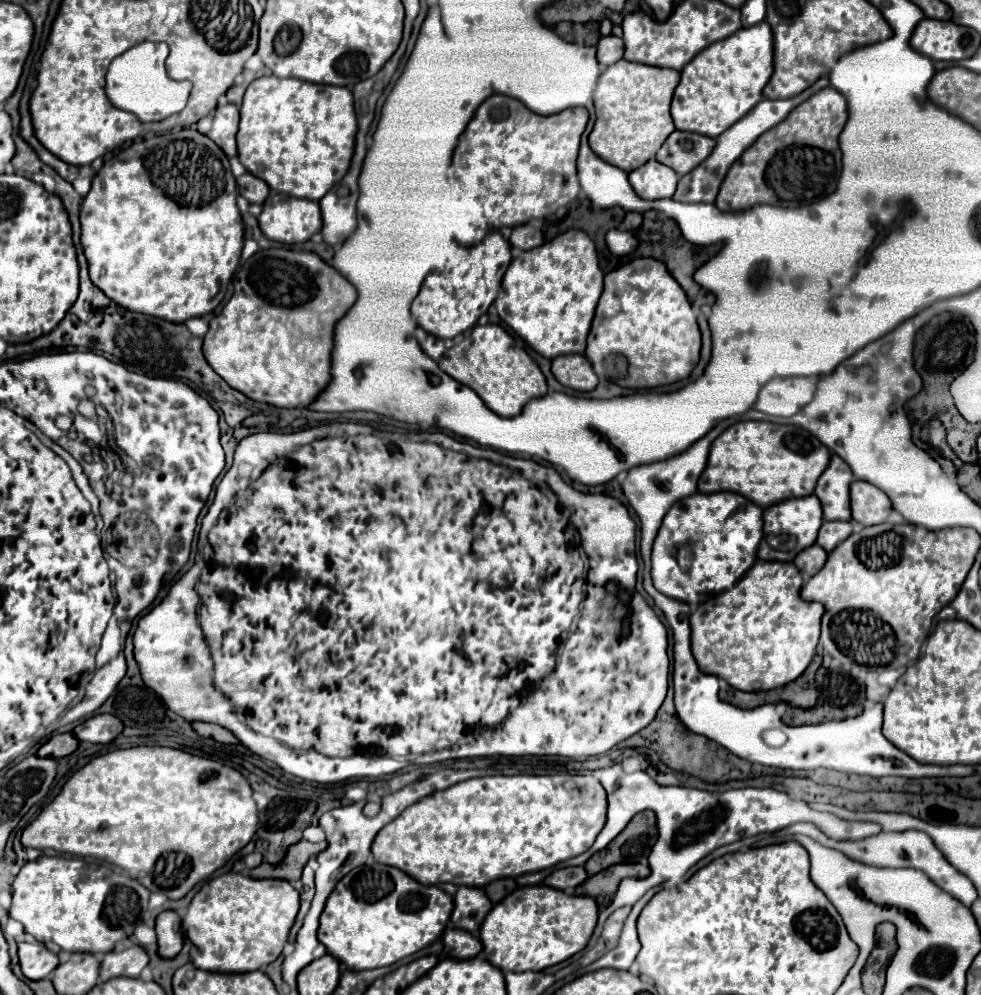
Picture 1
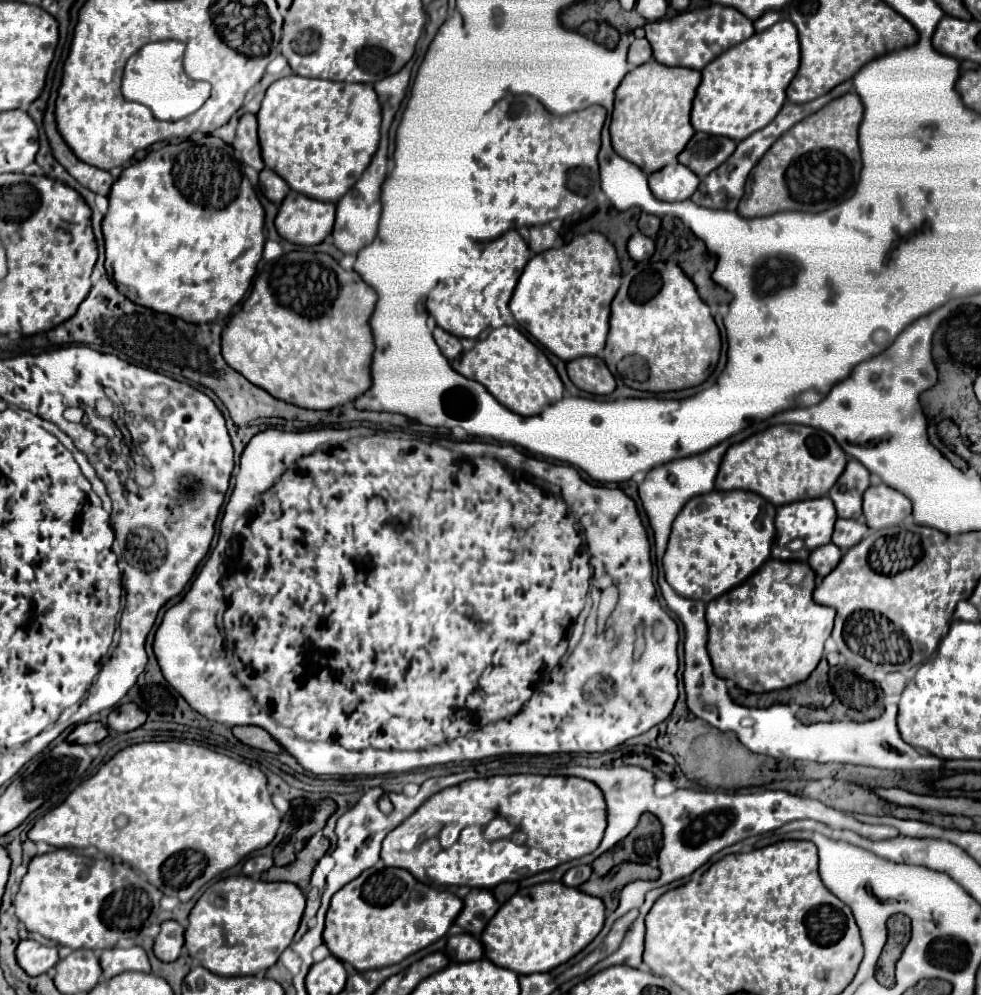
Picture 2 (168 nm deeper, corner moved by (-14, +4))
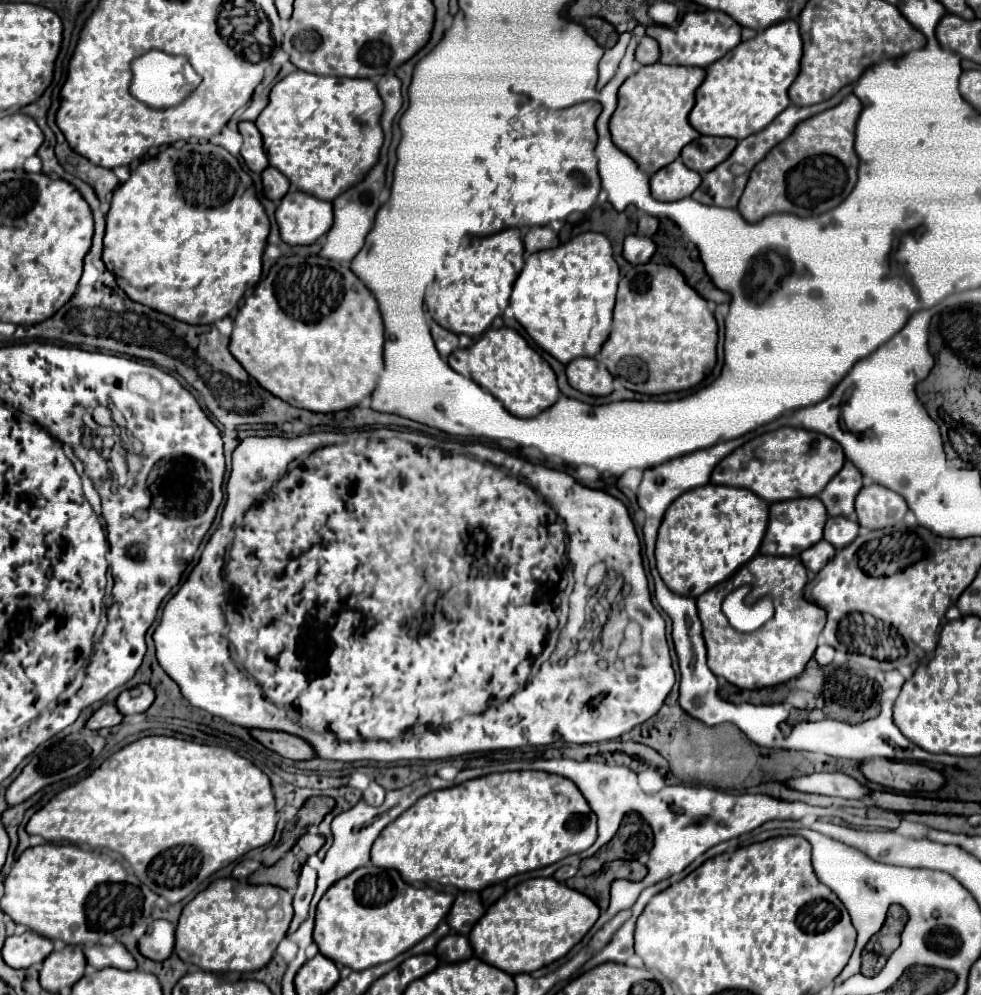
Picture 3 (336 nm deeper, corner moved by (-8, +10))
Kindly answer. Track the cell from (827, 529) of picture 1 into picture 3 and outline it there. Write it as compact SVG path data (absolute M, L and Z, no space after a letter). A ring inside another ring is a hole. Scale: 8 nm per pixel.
M834 516L828 518L826 528L824 528L824 540L828 540L832 546L838 550L848 546L856 536L858 536L858 522L846 516Z

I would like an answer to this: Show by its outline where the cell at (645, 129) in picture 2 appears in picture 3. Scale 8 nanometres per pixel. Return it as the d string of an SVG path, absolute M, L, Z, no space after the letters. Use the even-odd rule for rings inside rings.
M648 64L642 66L638 72L634 72L618 90L618 106L616 112L610 118L610 134L612 142L624 150L630 158L640 164L640 168L646 174L654 174L656 170L664 168L666 164L674 162L680 156L680 150L696 136L700 136L688 122L688 114L694 106L694 92L702 84L706 76L704 68L692 68L692 66L666 66L666 64Z

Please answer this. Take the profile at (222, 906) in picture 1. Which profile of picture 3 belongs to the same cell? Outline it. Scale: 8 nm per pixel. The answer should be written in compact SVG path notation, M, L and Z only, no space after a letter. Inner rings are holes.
M218 878L194 896L184 908L176 928L176 954L206 972L250 972L260 970L276 952L292 920L292 896L278 886L254 886L236 878Z

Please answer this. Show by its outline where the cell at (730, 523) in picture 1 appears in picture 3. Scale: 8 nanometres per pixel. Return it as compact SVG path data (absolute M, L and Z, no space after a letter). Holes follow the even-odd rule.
M706 484L696 490L688 490L686 494L676 498L676 502L672 502L672 506L664 514L664 522L660 526L656 542L656 568L662 580L668 582L668 586L672 586L676 594L698 598L712 586L728 580L738 568L742 568L760 552L766 526L768 526L768 502L764 502L750 490L716 486L716 484Z

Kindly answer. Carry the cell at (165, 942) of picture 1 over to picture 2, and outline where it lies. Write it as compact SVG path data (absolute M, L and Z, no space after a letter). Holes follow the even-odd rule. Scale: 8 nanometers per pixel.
M162 922L160 934L154 938L154 954L162 962L174 962L184 946L184 928L178 922Z

